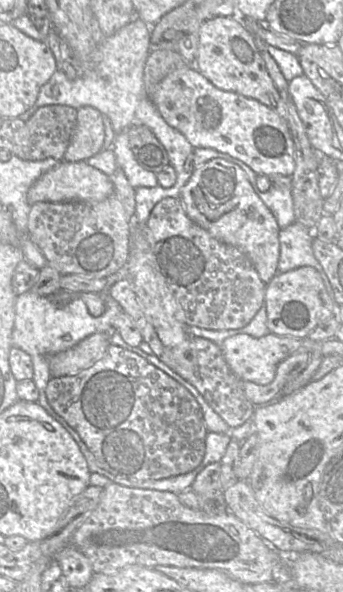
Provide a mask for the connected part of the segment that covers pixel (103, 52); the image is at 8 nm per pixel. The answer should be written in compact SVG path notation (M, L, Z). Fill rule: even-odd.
M135 17L114 35L101 38L89 65L79 74L77 69L75 79L68 79L62 71L57 69L40 88L34 105L18 117L26 121L37 109L47 105L67 105L75 109L91 106L110 120L115 133L121 133L133 125L148 127L165 148L169 164L176 172L176 182L170 188L157 185L135 189L135 214L132 218L134 226L146 226L152 209L162 199L179 197L183 186L195 169L193 166L194 147L181 132L166 123L146 91L143 74L145 61L151 50L150 34L150 27Z

